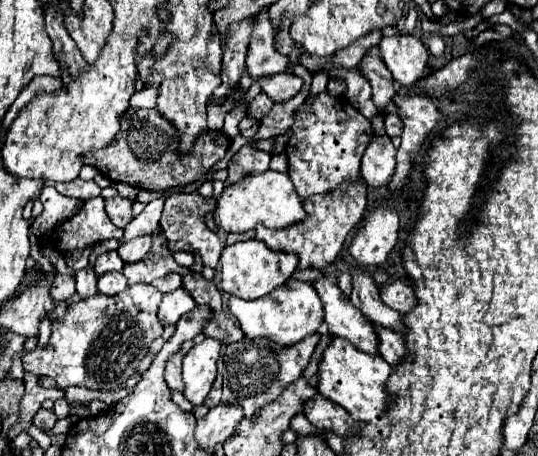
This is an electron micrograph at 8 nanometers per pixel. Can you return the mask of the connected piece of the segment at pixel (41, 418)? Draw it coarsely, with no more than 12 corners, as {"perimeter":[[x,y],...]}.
{"perimeter":[[53,410],[35,414],[33,424],[43,432],[53,430],[57,422]]}

